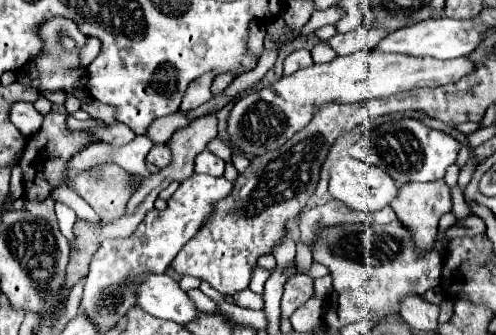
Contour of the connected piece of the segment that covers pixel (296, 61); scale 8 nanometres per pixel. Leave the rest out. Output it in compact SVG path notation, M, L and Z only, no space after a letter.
M309 49L293 51L289 57L285 57L283 65L285 65L285 75L291 75L291 73L295 73L295 71L301 69L301 67L309 67L309 65L313 65L311 51L309 51Z

